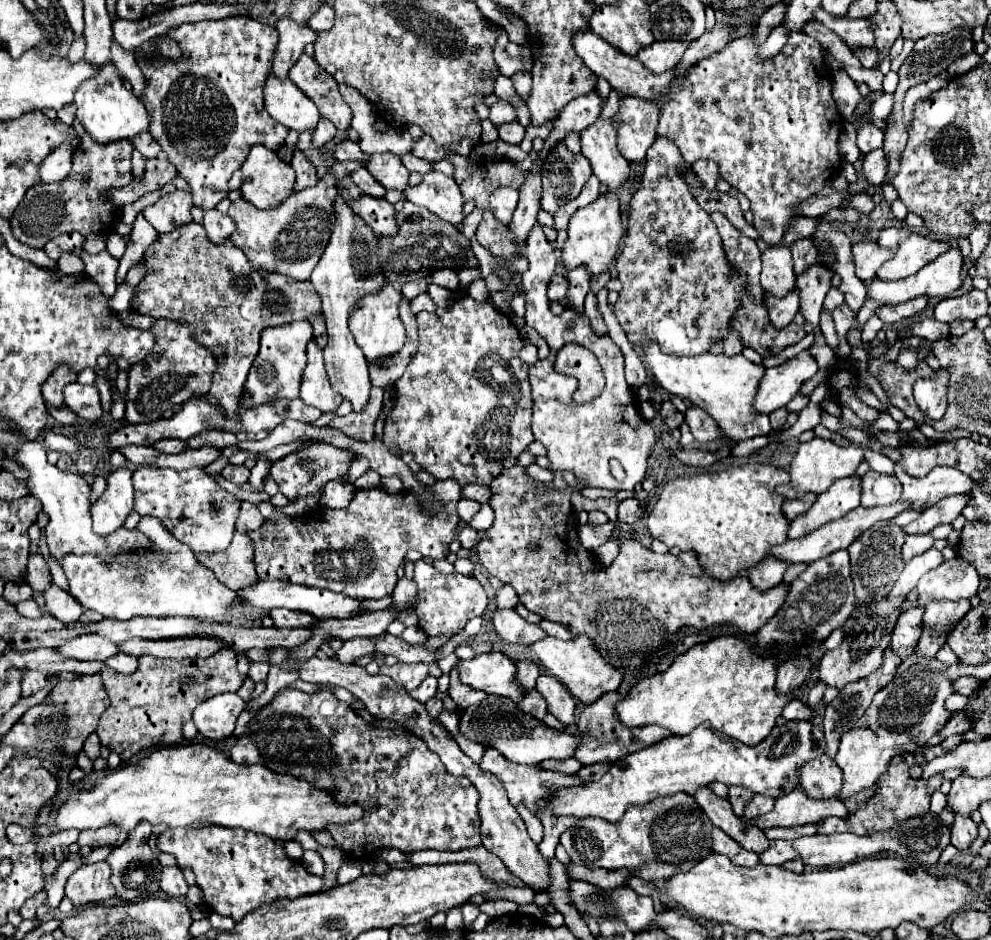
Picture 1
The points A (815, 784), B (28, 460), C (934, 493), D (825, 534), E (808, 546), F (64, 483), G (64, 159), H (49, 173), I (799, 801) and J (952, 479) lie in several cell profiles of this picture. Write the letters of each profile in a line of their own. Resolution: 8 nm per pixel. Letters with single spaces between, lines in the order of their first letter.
A
B F
C J
D E
G H
I

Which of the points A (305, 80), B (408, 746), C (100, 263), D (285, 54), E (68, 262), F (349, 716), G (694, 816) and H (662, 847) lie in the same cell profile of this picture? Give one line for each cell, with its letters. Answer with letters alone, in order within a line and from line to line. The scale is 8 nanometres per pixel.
A
B F
C
D
E
G H

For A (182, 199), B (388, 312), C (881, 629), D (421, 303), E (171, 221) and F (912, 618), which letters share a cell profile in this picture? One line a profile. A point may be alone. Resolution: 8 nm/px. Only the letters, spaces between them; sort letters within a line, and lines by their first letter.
A E
B
C
D
F

